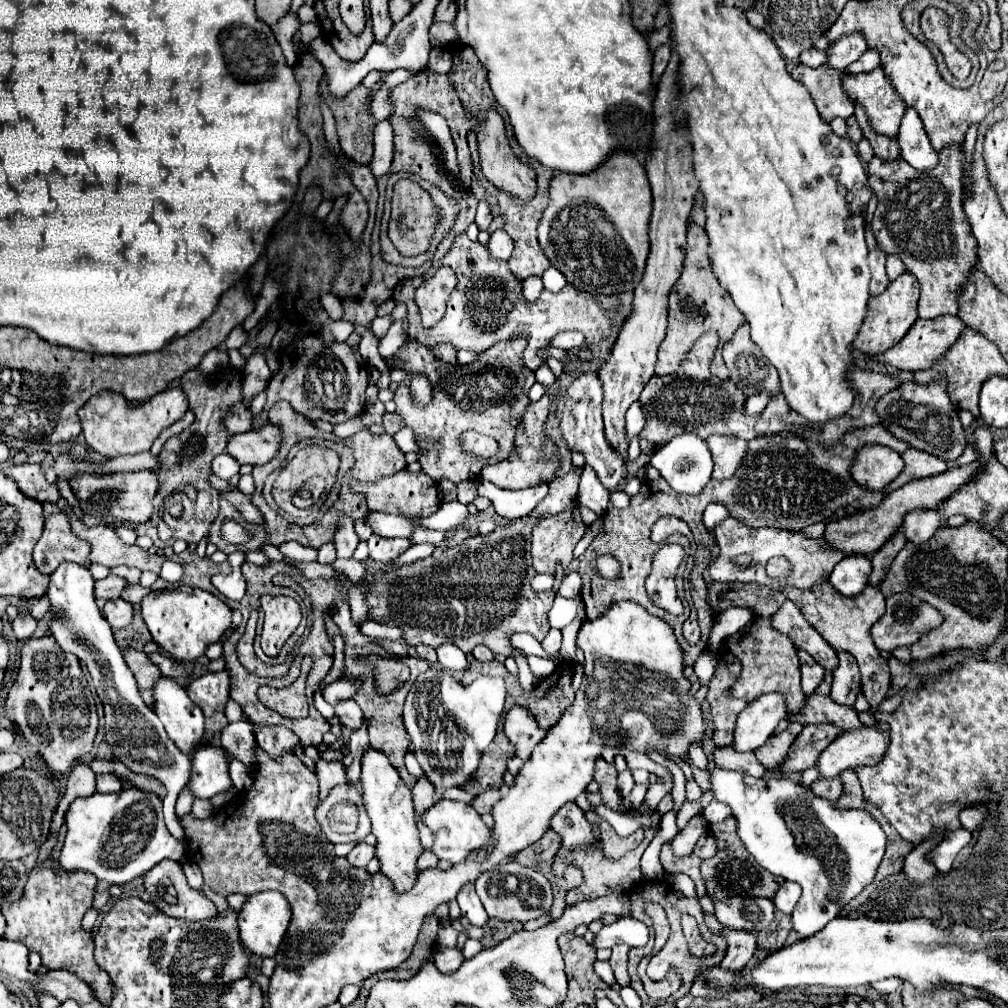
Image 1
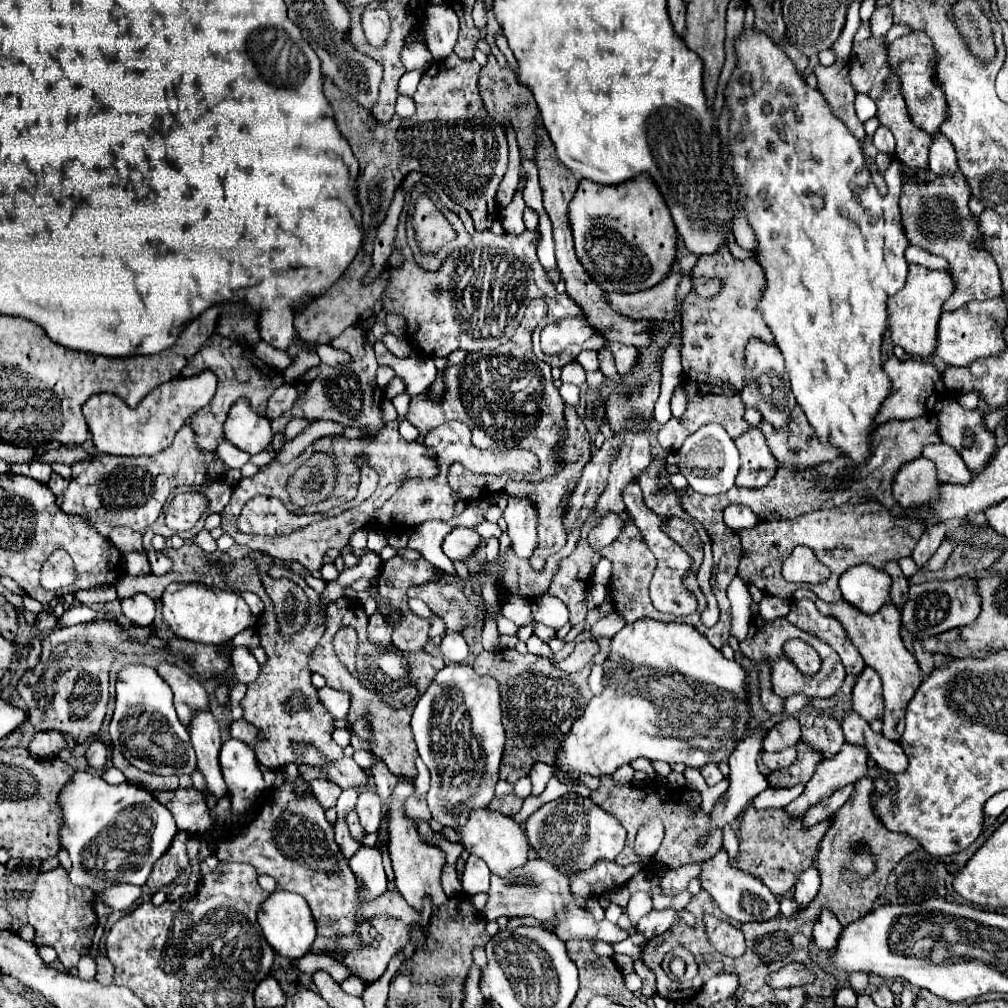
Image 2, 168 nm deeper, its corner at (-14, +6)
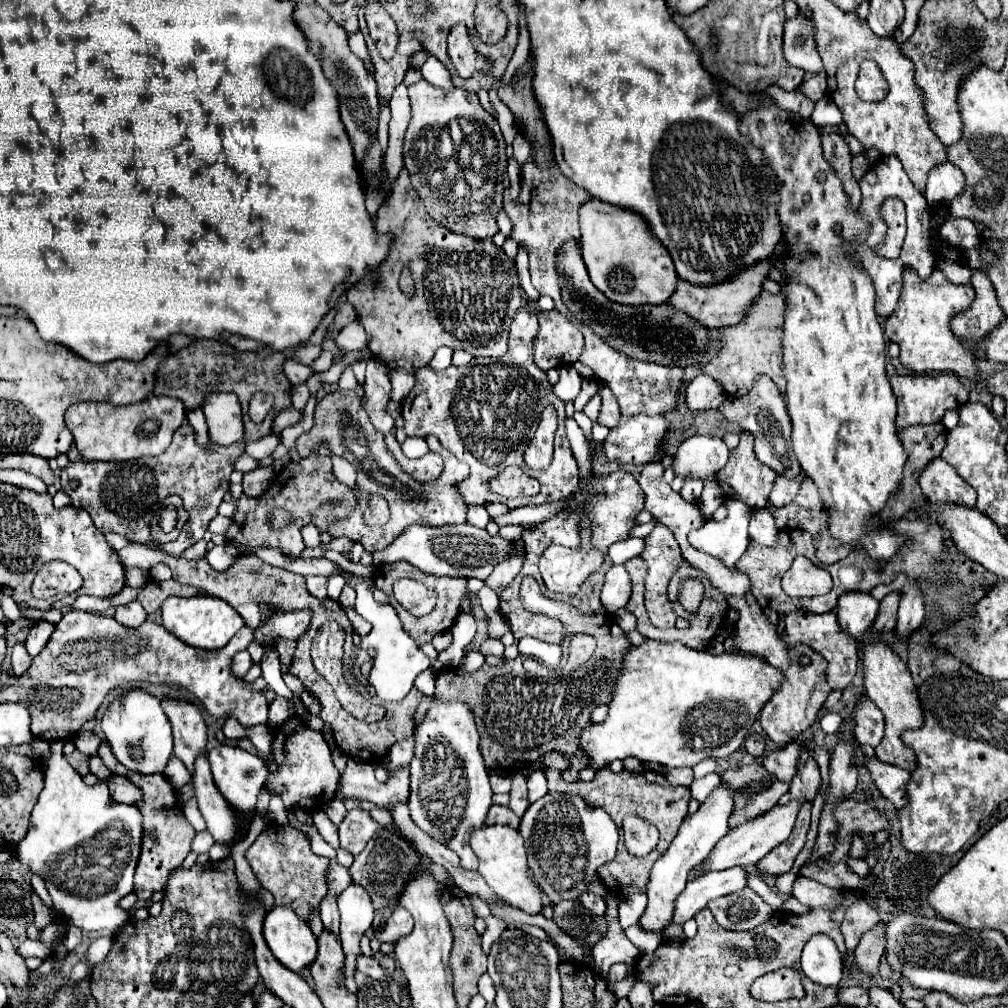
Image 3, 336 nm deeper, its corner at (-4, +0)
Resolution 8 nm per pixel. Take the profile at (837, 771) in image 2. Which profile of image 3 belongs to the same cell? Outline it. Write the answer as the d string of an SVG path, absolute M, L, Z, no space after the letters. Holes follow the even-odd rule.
M792 800L786 806L776 804L772 810L758 816L756 820L748 820L740 828L730 830L724 838L718 840L718 844L704 858L704 862L700 862L698 866L694 866L690 870L690 878L702 876L702 870L710 872L710 870L724 870L724 868L732 868L732 866L750 866L750 864L756 864L758 860L762 860L772 848L776 848L790 836L792 826L796 822L796 812L800 810L800 804L802 804L802 800Z

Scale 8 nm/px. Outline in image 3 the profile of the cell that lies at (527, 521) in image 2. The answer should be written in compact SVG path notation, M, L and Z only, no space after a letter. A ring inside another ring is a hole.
M506 560L502 564L498 564L494 568L494 572L486 578L486 584L498 592L500 588L508 588L512 584L512 580L518 576L518 572L522 570L522 564L524 560Z

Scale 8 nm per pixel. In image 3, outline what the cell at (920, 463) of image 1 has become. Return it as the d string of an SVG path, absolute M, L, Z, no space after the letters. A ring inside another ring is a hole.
M942 458L932 460L920 476L920 488L932 504L942 506L944 502L958 506L976 506L976 490Z

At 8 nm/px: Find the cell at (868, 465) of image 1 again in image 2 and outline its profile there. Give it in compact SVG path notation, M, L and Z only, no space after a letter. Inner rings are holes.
M924 456L906 462L894 476L892 494L902 508L932 502L938 496L938 478L934 462Z

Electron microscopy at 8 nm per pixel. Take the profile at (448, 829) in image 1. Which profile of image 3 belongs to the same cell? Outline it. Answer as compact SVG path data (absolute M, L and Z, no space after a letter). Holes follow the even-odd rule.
M484 826L472 834L470 844L480 860L478 872L506 904L520 908L528 914L542 912L542 896L540 896L538 884L528 874L528 858L526 858L524 838L520 836L518 830L512 830L508 826Z

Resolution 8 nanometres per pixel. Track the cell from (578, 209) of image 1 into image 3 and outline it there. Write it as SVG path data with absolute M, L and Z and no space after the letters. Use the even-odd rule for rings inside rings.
M592 198L590 204L584 204L580 208L580 230L582 230L580 248L582 248L582 256L584 256L590 280L602 294L608 296L608 300L618 304L628 304L628 306L666 304L670 300L678 282L674 262L668 250L648 232L648 224L644 224L640 216Z

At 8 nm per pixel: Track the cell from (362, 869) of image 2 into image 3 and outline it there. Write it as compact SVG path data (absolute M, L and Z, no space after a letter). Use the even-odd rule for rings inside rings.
M348 886L338 896L338 908L340 908L340 940L344 950L344 988L348 992L356 992L354 972L356 972L356 960L362 956L360 950L360 938L370 928L374 920L372 912L372 900L368 900L368 892L364 888Z

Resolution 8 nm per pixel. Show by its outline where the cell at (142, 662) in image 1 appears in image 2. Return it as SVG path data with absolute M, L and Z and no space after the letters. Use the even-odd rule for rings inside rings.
M160 662L156 666L156 672L172 688L172 692L174 692L174 708L176 708L178 718L180 718L180 722L184 726L188 726L194 712L208 710L208 694L198 684L196 678L188 676L182 668L178 668L172 662Z

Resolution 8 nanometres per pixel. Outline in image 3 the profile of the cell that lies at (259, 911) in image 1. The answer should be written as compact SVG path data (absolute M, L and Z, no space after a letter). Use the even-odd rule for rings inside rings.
M272 908L264 920L264 938L272 954L292 972L308 968L316 960L316 936L290 908Z

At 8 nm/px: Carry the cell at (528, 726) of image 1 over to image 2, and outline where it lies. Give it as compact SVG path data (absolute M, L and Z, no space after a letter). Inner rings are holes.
M544 762L532 764L528 776L530 776L530 780L532 780L532 794L534 794L534 796L538 796L538 794L544 792L548 780L552 778L552 772L554 772L554 766L550 766L550 764L544 764Z

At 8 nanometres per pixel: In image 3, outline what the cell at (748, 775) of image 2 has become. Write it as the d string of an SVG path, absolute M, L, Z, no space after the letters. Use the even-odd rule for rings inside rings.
M720 784L710 794L706 804L702 804L696 814L692 814L688 820L684 820L678 836L672 840L666 854L662 854L650 870L650 880L646 884L648 906L638 920L642 930L662 934L668 928L668 924L672 922L676 896L684 890L684 886L688 882L688 872L696 864L700 864L700 860L704 860L704 856L708 856L708 852L712 850L712 844L716 844L716 840L720 840L720 836L724 836L728 832L728 816L730 814L732 814L732 790L724 784Z

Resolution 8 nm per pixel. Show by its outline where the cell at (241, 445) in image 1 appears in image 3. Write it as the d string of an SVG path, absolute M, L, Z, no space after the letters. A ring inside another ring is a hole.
M208 392L204 396L202 410L208 424L208 436L212 442L220 446L230 446L242 440L244 424L236 394Z

